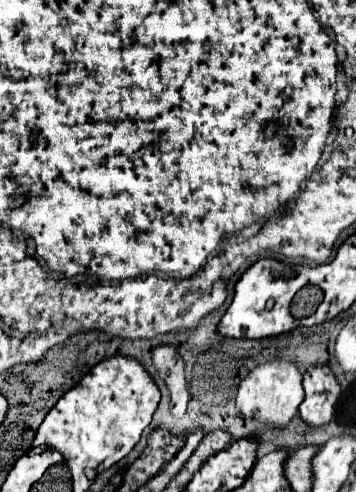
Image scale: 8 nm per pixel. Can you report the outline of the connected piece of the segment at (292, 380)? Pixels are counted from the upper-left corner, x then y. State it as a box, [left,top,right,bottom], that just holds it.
[236,360,304,428]

